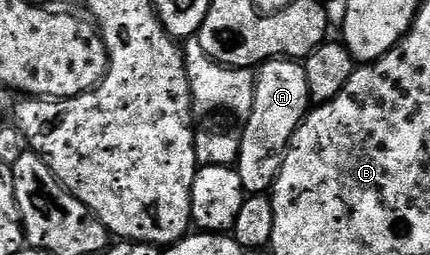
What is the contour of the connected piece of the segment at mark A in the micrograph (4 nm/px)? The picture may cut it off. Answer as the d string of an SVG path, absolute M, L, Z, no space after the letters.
M270 58L258 67L253 92L253 110L242 123L239 134L239 161L237 169L241 184L248 195L266 195L274 186L283 167L283 158L291 147L297 128L307 117L312 105L309 80L305 77L303 62L293 58Z

